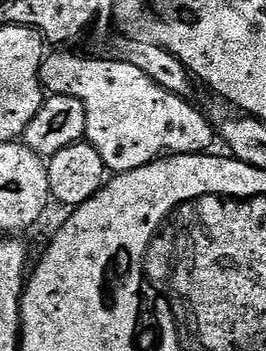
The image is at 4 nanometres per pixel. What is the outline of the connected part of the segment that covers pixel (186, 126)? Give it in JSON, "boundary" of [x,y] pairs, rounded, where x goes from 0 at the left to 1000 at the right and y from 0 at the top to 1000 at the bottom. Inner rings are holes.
{"boundary":[[[316,154],[256,188],[271,219],[263,262],[323,308],[323,402],[383,444],[395,487],[425,499],[470,496],[504,479],[534,479],[590,450],[650,439],[759,439],[801,425],[805,362],[763,322],[718,302],[703,279],[643,268],[602,248],[504,182],[447,160],[387,165],[376,154]]]}

